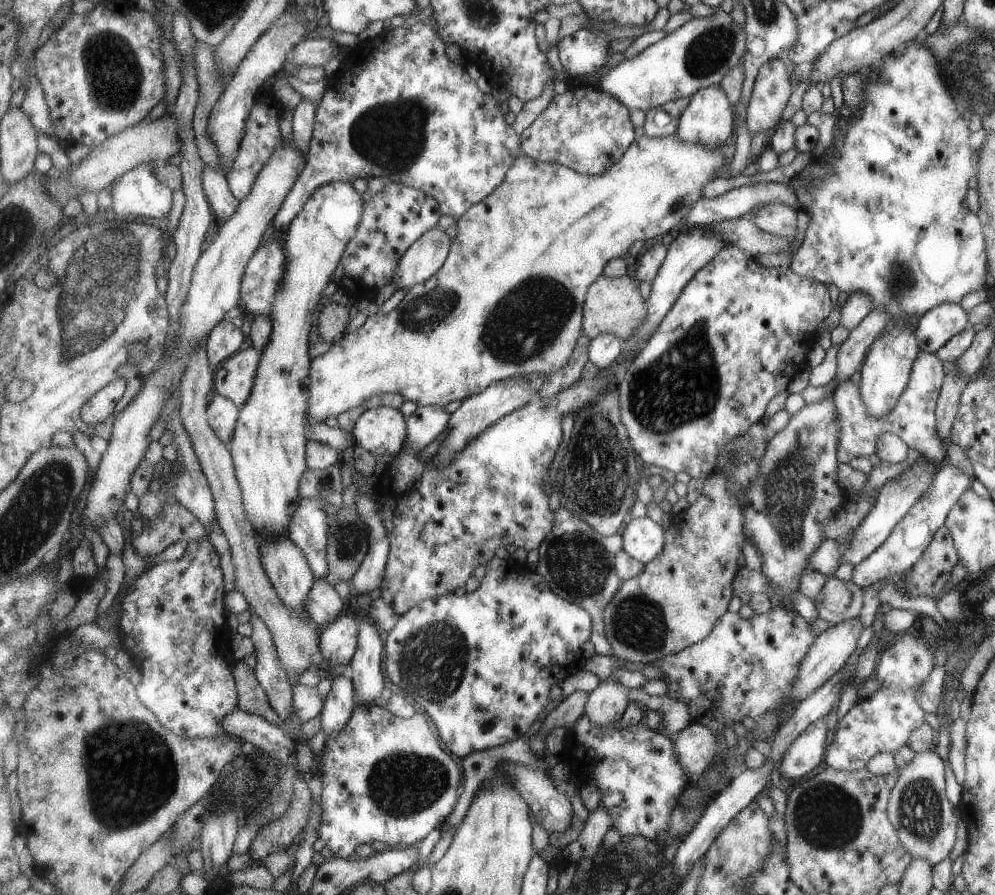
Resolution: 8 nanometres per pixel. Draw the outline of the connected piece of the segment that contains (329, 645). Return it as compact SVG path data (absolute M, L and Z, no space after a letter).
M340 616L320 635L319 644L325 656L325 666L346 666L358 650L360 624L351 616Z

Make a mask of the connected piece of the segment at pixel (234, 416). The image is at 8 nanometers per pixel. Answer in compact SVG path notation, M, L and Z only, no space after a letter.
M216 393L212 397L207 406L208 420L213 431L227 444L234 438L240 409L235 402L221 394Z

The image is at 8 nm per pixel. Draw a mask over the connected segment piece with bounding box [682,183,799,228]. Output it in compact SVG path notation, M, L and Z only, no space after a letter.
M759 183L753 184L753 186L733 188L716 198L705 198L705 196L701 196L699 201L695 202L694 206L691 206L691 210L687 212L687 217L683 218L682 222L687 224L689 228L703 224L709 225L711 222L724 222L727 221L727 218L738 218L747 214L747 212L755 208L755 206L767 206L767 204L773 204L773 202L791 206L791 209L797 212L799 210L799 202L796 196L796 194L791 192L791 188L783 183Z

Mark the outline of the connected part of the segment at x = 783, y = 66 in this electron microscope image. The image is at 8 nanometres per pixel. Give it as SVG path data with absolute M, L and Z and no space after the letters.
M786 59L767 62L754 82L747 107L747 126L755 135L759 131L776 130L791 98L791 76Z

